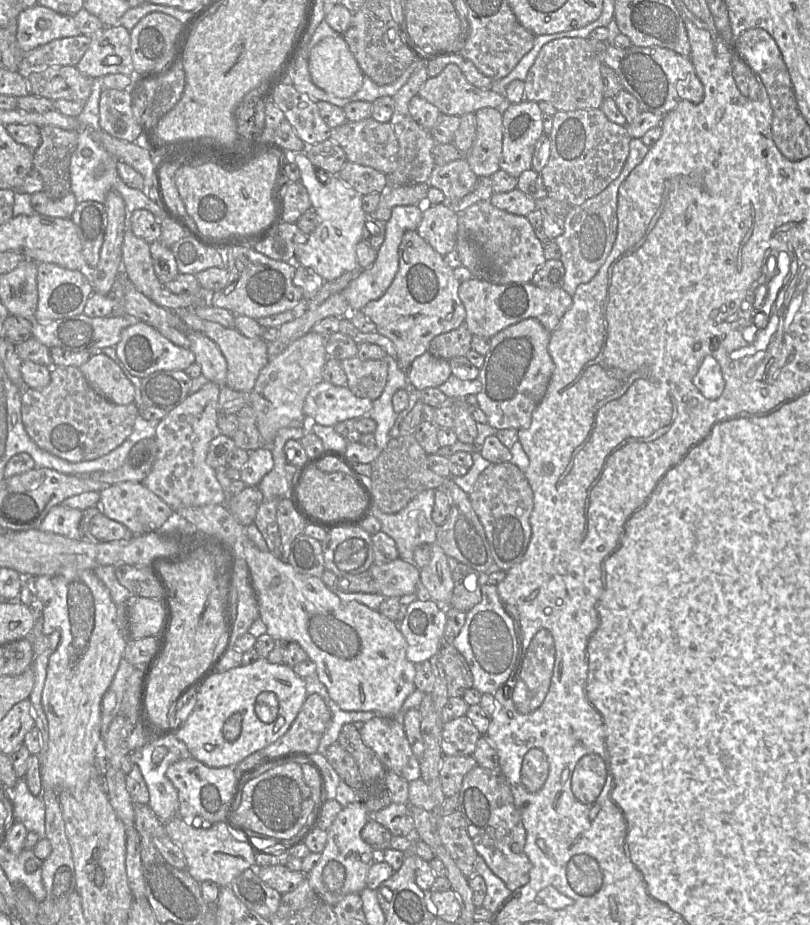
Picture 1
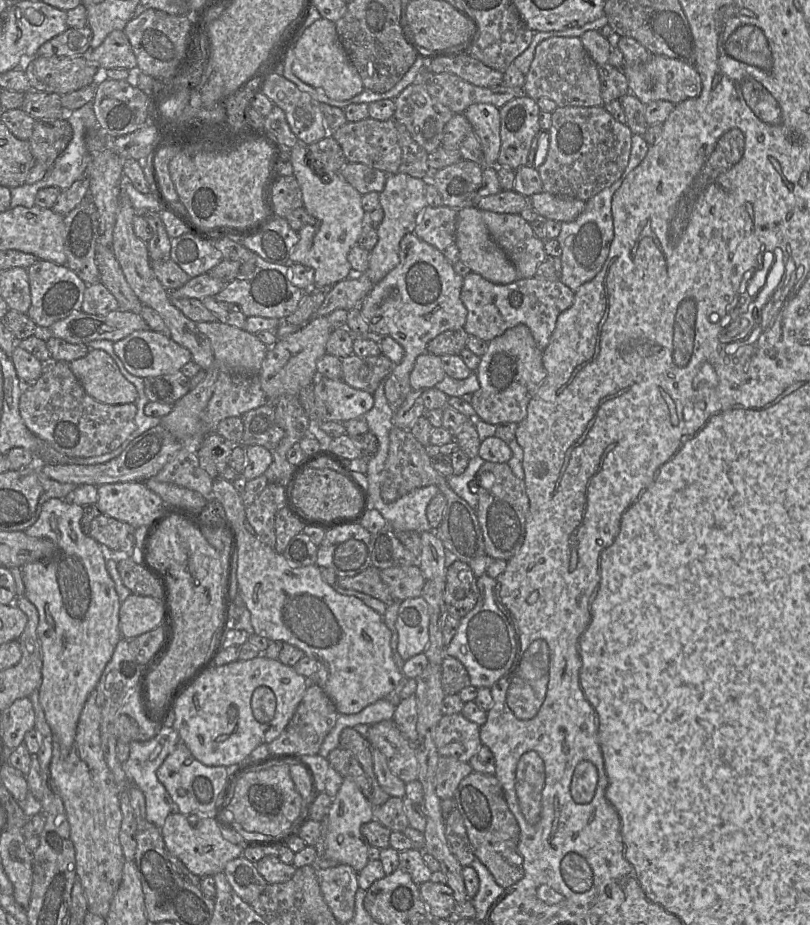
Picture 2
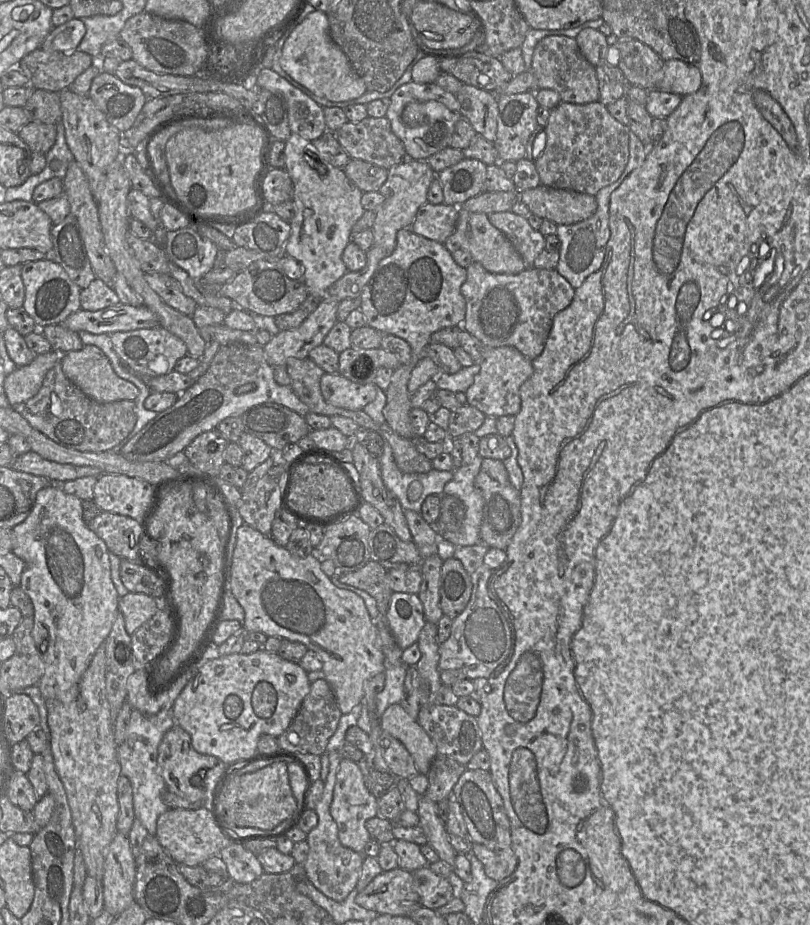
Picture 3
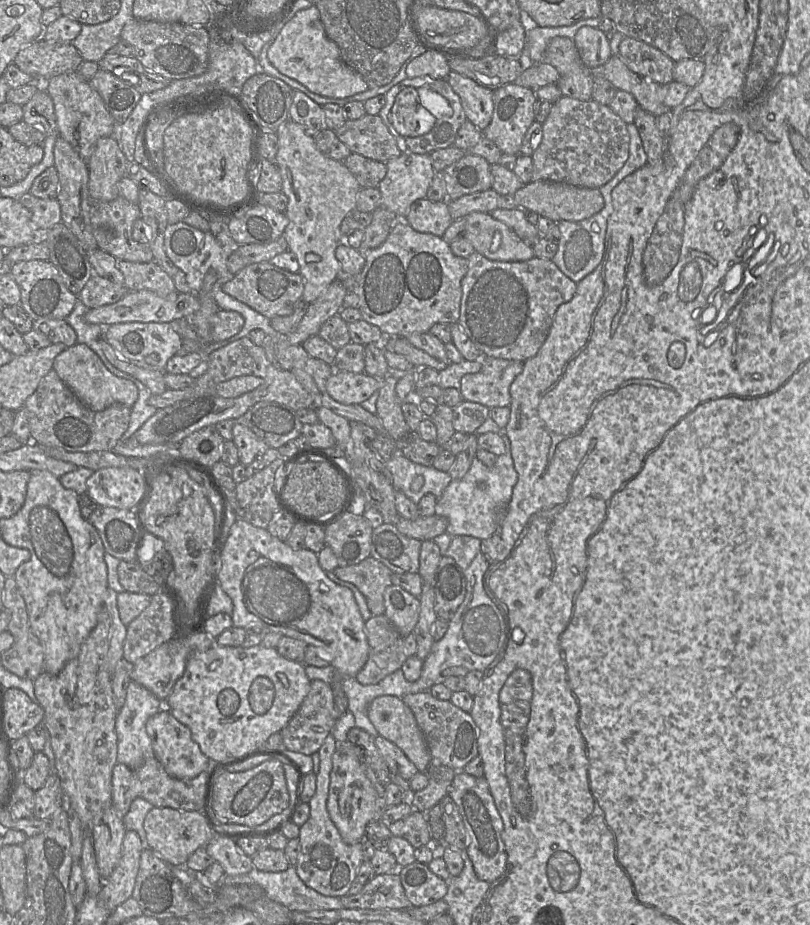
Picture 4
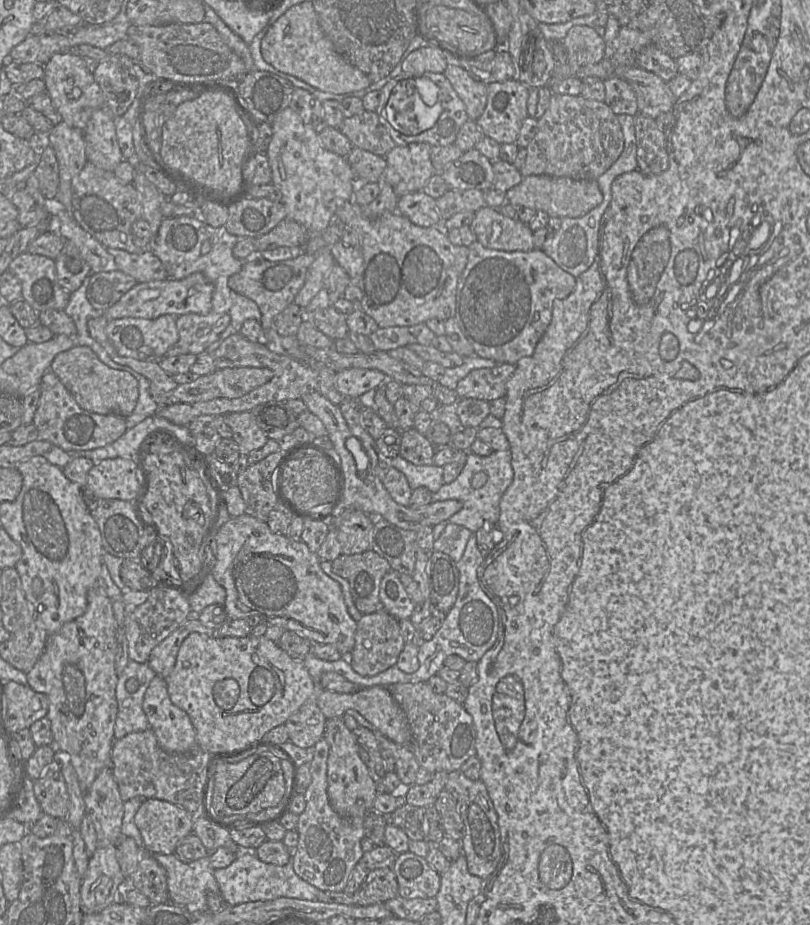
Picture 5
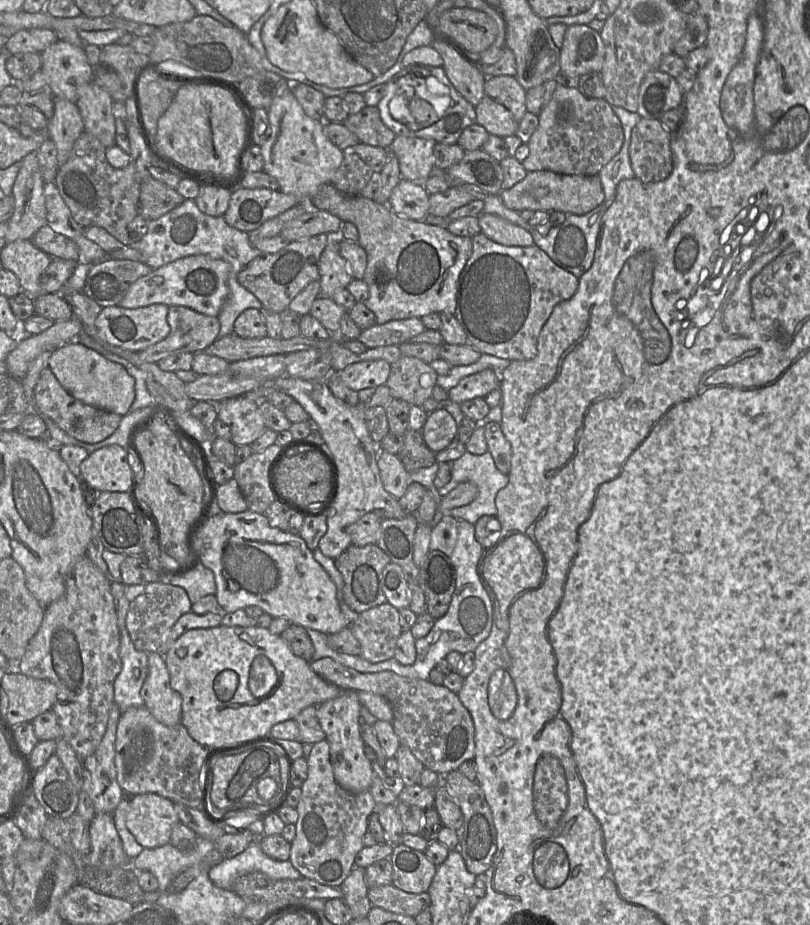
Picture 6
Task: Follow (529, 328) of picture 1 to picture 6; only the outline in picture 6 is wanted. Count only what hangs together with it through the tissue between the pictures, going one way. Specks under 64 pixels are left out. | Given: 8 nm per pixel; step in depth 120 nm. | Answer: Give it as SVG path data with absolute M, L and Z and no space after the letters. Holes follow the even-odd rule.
M487 368L463 377L459 383L448 391L448 399L461 404L473 398L484 398L492 390L499 388L500 374Z

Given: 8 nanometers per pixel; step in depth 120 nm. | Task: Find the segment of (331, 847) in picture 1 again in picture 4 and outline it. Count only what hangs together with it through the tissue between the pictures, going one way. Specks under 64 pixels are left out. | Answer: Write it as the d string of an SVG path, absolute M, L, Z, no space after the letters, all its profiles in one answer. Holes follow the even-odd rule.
M348 740L336 741L332 756L327 810L342 840L350 845L361 843L365 839L367 824L377 818L384 808L386 807L383 806L382 800L358 761L354 744Z

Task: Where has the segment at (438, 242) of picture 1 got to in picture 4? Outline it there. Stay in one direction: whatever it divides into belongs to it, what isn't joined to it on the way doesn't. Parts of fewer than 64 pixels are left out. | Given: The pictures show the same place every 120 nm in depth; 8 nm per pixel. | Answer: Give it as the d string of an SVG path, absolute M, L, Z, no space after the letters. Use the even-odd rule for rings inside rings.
M427 198L416 200L406 216L408 224L416 231L442 237L453 219L448 202L433 202Z

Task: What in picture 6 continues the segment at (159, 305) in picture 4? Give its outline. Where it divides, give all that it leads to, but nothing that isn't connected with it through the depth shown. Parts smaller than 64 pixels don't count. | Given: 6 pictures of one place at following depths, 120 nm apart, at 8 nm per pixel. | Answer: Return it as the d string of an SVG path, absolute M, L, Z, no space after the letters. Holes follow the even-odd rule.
M191 255L157 269L140 277L127 290L118 306L128 309L165 304L167 306L184 306L201 314L218 316L229 295L229 264L207 255Z

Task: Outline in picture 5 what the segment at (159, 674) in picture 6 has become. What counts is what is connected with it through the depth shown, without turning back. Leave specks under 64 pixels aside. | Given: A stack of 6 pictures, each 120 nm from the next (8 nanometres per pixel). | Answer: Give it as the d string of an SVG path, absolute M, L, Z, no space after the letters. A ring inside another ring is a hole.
M158 674L145 692L143 710L159 746L164 751L184 754L197 748L195 729L189 716L172 703L166 679Z

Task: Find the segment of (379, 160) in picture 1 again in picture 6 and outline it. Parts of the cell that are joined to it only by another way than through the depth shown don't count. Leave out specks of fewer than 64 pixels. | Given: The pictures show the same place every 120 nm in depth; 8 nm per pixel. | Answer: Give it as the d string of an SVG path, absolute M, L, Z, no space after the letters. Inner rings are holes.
M365 106L360 112L350 115L343 124L354 133L359 142L370 146L389 149L396 135L383 123L377 106Z

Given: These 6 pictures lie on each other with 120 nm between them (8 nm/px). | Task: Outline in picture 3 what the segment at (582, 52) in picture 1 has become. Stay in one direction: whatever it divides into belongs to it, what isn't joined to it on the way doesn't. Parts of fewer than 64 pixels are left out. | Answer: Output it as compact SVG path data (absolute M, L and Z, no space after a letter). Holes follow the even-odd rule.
M553 35L541 39L535 46L528 70L535 75L538 89L555 90L563 102L585 104L599 99L595 66L582 55L575 38Z

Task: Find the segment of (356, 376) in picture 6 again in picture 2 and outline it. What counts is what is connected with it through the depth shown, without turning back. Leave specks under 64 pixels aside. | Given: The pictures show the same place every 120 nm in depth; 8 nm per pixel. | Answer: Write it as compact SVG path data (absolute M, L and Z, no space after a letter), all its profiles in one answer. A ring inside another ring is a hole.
M317 377L314 382L315 417L321 422L344 423L351 419L363 418L374 405L373 394L355 389L341 380Z

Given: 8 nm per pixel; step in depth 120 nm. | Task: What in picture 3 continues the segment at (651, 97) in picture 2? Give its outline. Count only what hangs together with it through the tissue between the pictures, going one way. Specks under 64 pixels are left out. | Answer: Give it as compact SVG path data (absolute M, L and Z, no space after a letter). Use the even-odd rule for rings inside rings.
M668 60L664 62L663 76L654 88L683 97L698 91L701 81L702 74L698 65Z

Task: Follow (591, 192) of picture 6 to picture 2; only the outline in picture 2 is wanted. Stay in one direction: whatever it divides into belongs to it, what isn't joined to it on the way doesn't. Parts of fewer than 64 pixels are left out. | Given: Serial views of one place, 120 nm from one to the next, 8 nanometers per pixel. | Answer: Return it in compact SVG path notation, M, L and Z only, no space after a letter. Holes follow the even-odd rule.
M542 191L535 193L529 199L529 205L547 219L559 222L571 222L584 210L586 202L580 199L559 197Z

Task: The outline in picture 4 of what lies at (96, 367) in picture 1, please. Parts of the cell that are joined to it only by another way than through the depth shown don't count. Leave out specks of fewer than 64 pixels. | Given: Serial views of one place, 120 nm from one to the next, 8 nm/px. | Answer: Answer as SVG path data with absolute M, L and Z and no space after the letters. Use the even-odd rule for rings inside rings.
M76 343L58 354L53 369L79 401L92 411L105 410L115 403L132 408L138 399L137 386L132 381L111 373L97 354L85 344Z

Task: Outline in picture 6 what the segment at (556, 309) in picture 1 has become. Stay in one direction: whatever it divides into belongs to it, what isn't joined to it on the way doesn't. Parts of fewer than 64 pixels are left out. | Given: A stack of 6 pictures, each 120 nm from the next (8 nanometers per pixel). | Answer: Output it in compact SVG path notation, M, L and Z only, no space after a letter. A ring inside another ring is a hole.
M482 232L471 239L472 253L457 281L454 313L467 336L468 344L481 354L510 361L533 359L537 354L539 335L553 308L575 294L579 278L557 266L536 244L525 247L504 246L492 241Z

